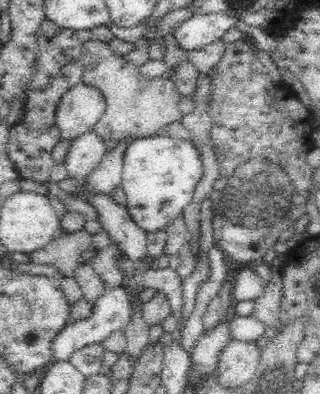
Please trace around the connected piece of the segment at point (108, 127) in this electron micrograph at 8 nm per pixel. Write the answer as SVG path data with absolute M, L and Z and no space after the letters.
M100 40L83 43L82 61L85 70L81 82L98 88L106 99L104 114L92 128L103 141L150 137L158 134L160 128L180 121L183 117L178 109L180 94L174 82L166 77L145 78L139 74L139 66L133 65L128 59L116 57L109 44Z

